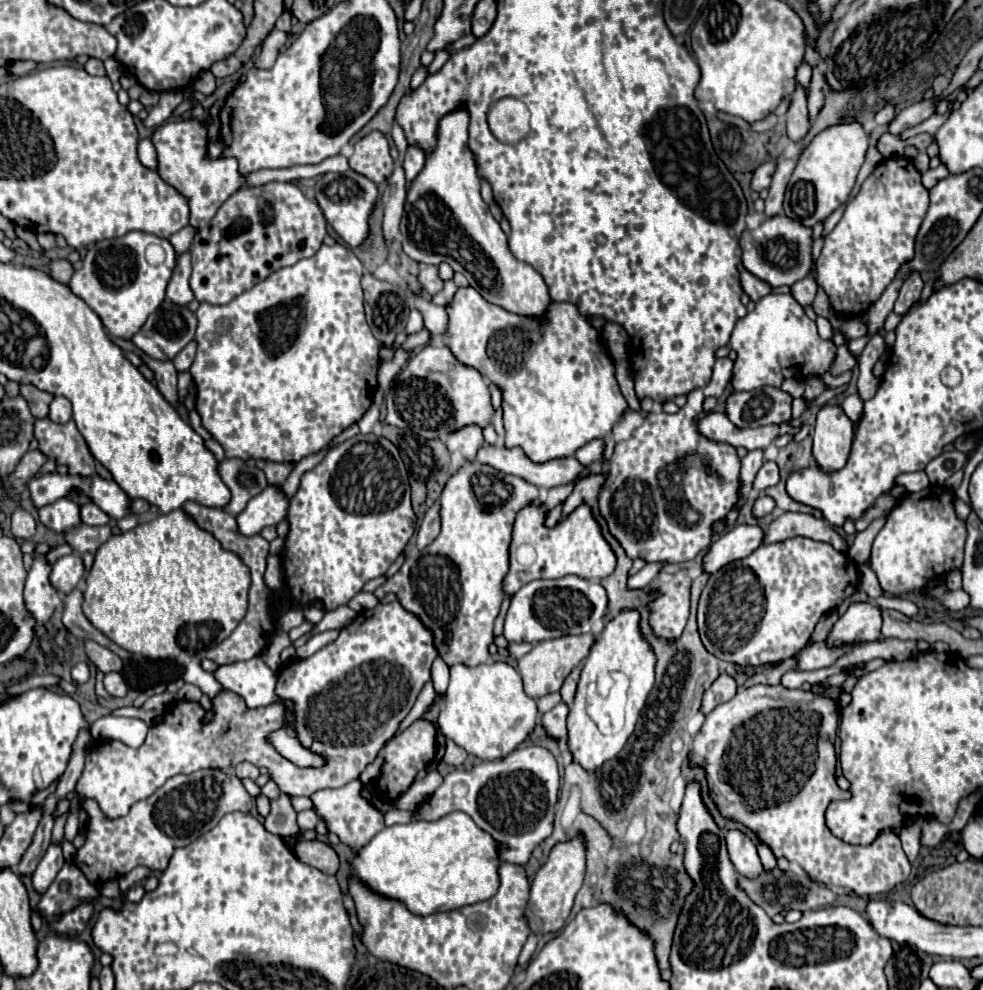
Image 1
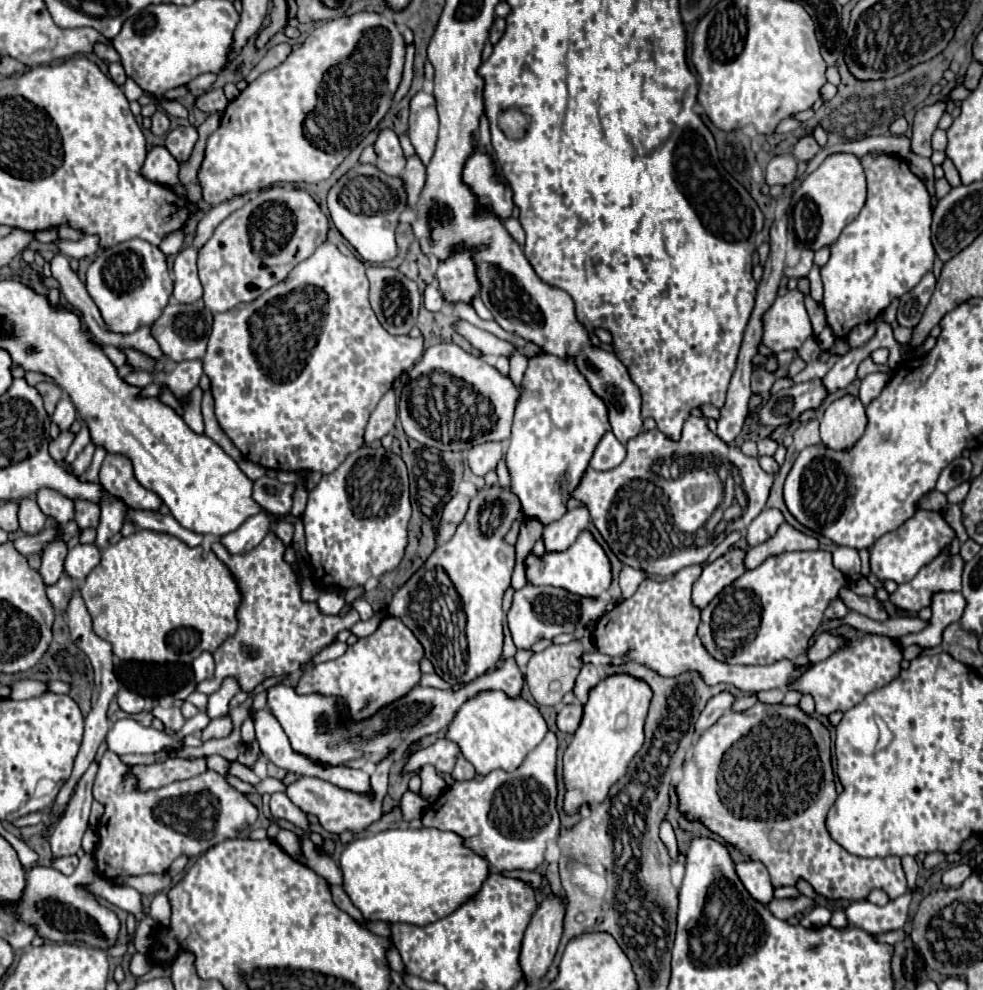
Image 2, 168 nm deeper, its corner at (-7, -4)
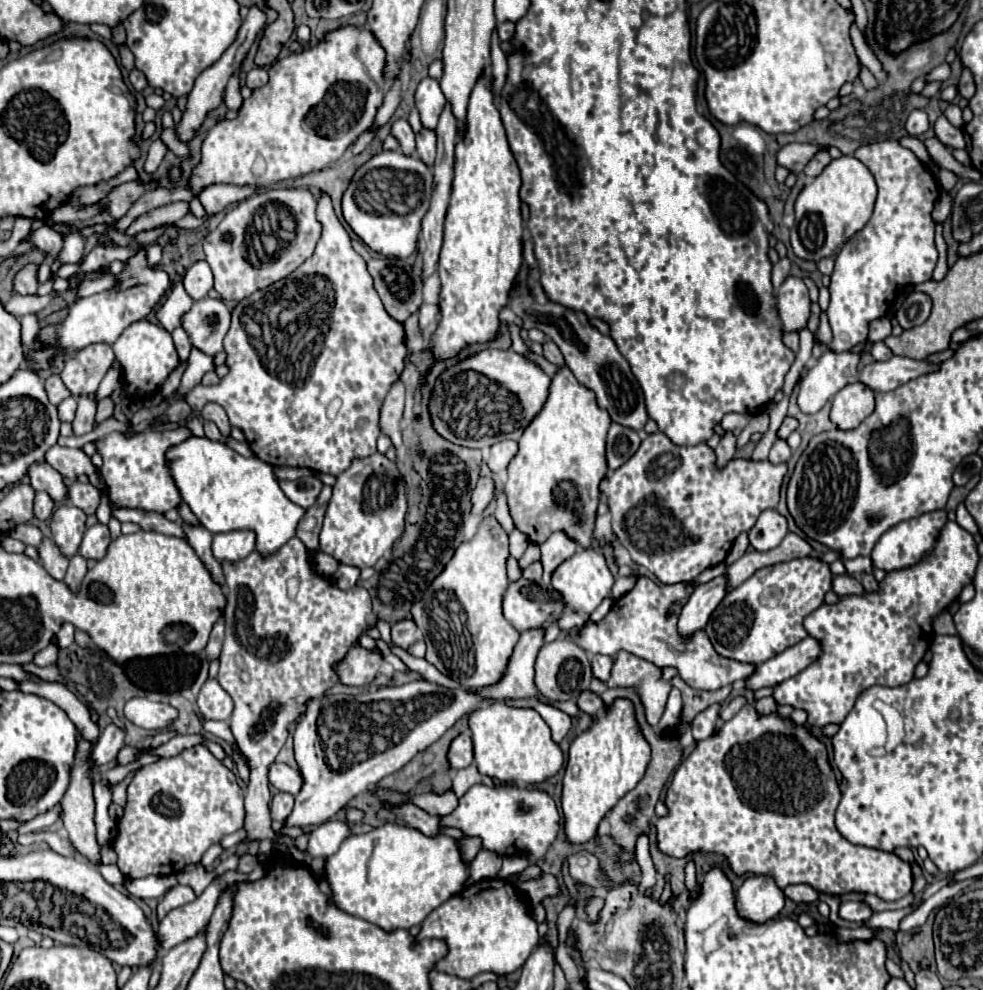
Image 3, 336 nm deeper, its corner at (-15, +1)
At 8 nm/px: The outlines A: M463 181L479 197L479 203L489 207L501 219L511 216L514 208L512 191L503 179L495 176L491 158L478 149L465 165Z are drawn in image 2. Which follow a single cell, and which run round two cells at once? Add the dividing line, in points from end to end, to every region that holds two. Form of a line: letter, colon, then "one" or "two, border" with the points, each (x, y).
A: one

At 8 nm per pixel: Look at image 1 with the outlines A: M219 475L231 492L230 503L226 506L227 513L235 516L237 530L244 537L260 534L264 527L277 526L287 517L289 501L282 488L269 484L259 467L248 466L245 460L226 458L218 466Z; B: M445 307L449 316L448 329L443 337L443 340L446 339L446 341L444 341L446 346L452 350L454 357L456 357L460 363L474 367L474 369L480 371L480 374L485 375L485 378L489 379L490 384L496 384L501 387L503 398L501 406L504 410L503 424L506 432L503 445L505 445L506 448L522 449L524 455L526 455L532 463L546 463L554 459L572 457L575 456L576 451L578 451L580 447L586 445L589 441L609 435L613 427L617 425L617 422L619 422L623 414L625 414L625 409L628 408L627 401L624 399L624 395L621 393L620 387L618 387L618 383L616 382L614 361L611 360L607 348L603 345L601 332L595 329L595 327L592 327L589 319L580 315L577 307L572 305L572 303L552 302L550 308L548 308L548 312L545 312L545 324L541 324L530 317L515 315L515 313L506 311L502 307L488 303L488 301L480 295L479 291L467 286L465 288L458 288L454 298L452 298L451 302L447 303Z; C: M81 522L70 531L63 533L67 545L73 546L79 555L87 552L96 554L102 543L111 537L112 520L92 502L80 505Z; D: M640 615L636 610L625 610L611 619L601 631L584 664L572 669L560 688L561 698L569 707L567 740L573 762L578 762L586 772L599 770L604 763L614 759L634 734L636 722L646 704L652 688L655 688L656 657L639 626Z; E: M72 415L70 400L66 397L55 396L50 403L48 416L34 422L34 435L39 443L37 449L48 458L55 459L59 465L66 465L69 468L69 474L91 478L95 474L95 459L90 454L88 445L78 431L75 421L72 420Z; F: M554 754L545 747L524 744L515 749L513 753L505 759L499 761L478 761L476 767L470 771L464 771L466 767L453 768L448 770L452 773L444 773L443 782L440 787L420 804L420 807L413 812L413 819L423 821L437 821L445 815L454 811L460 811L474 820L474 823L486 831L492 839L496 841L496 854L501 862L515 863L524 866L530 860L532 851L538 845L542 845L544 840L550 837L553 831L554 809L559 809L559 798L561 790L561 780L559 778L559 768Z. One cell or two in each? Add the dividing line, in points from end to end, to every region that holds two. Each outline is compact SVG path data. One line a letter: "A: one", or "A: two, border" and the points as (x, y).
A: two, border (269, 484), (256, 494), (236, 516)
B: one
C: two, border (81, 522), (90, 525), (109, 524)
D: two, border (582, 665), (574, 697), (569, 708)
E: two, border (46, 416), (54, 422), (71, 420)
F: one

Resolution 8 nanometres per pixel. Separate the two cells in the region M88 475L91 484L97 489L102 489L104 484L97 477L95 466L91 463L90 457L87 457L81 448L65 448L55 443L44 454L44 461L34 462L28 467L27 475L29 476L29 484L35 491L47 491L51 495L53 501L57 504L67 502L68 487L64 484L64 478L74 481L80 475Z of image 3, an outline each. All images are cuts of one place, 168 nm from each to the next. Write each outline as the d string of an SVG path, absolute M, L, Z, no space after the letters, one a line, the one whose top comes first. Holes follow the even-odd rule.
M55 443L44 454L44 462L57 470L61 477L74 481L80 475L88 475L91 484L102 489L104 484L97 477L95 466L81 448L65 448Z
M44 461L34 462L28 467L26 476L29 476L29 484L35 491L47 491L57 504L67 502L68 487L61 474L52 469L52 466Z

